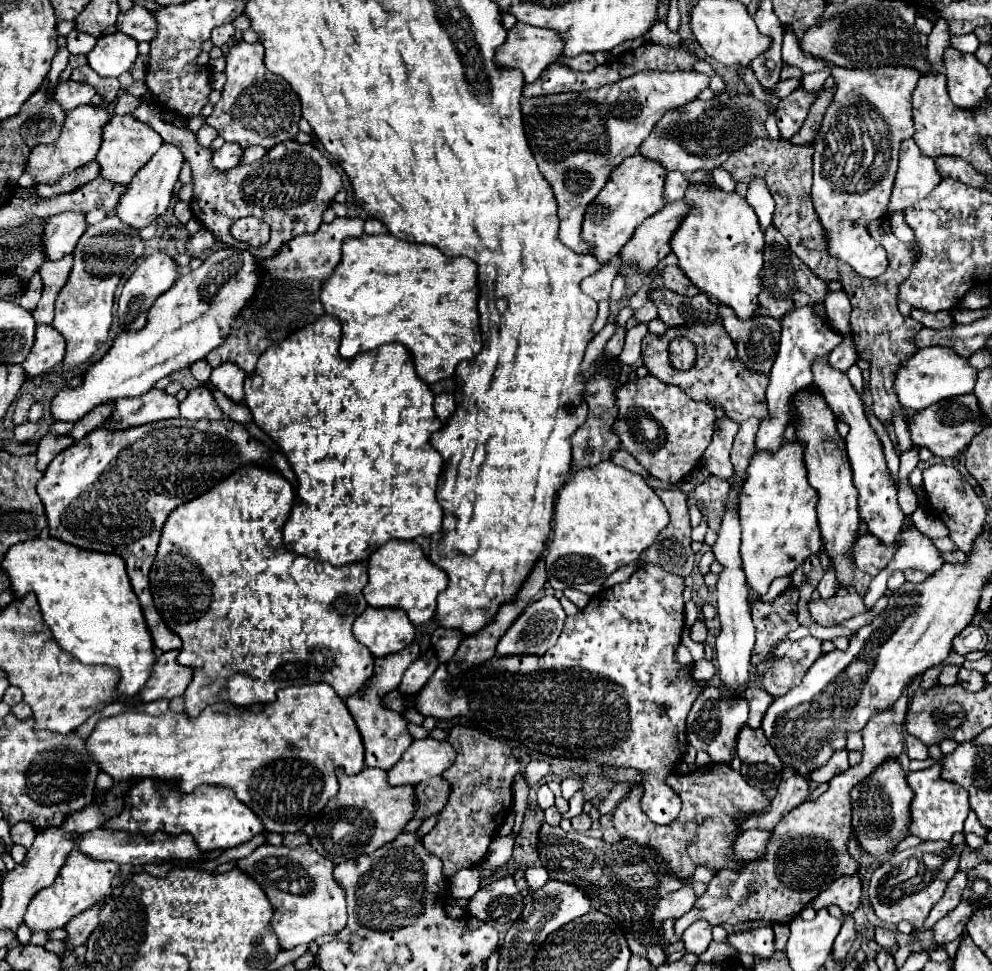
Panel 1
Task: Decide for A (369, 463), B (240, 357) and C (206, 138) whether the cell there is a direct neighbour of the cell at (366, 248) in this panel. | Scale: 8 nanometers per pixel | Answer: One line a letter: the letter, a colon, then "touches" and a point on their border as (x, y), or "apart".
A: touches (374, 348)
B: touches (334, 268)
C: apart

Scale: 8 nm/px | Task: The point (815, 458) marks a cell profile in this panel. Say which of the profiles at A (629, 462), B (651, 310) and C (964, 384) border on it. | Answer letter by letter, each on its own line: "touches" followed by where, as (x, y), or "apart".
A: apart
B: apart
C: apart

